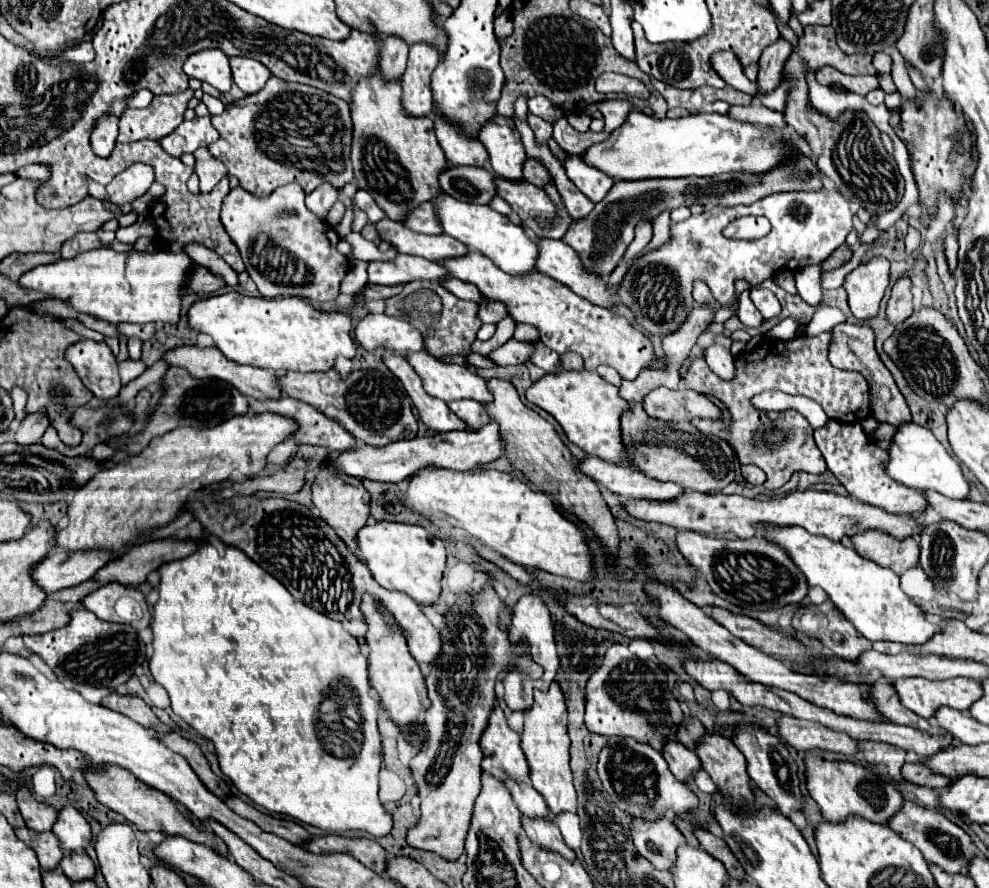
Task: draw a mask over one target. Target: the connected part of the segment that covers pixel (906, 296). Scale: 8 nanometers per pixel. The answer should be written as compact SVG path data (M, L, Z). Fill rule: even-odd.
M902 277L896 281L896 285L892 287L892 295L888 301L888 321L892 325L898 325L902 321L906 321L912 313L914 313L914 303L912 303L912 291L910 291L910 277Z

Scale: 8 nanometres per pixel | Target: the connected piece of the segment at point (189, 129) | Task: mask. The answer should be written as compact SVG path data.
M194 117L192 121L180 123L178 129L174 129L166 139L162 139L162 147L174 155L180 157L182 153L194 153L200 147L208 147L218 140L218 131L214 131L210 117Z

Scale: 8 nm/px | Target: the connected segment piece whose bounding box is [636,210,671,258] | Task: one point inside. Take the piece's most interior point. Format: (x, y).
(661, 224)

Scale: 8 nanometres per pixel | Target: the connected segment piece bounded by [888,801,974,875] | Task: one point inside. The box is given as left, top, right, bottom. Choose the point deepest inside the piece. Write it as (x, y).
(941, 842)

